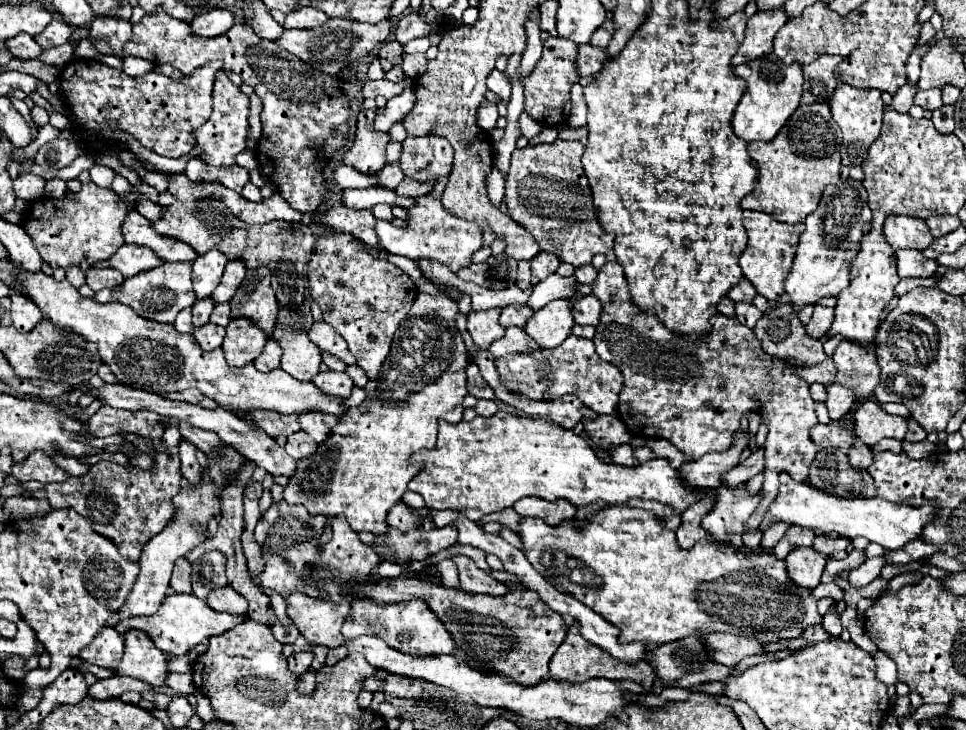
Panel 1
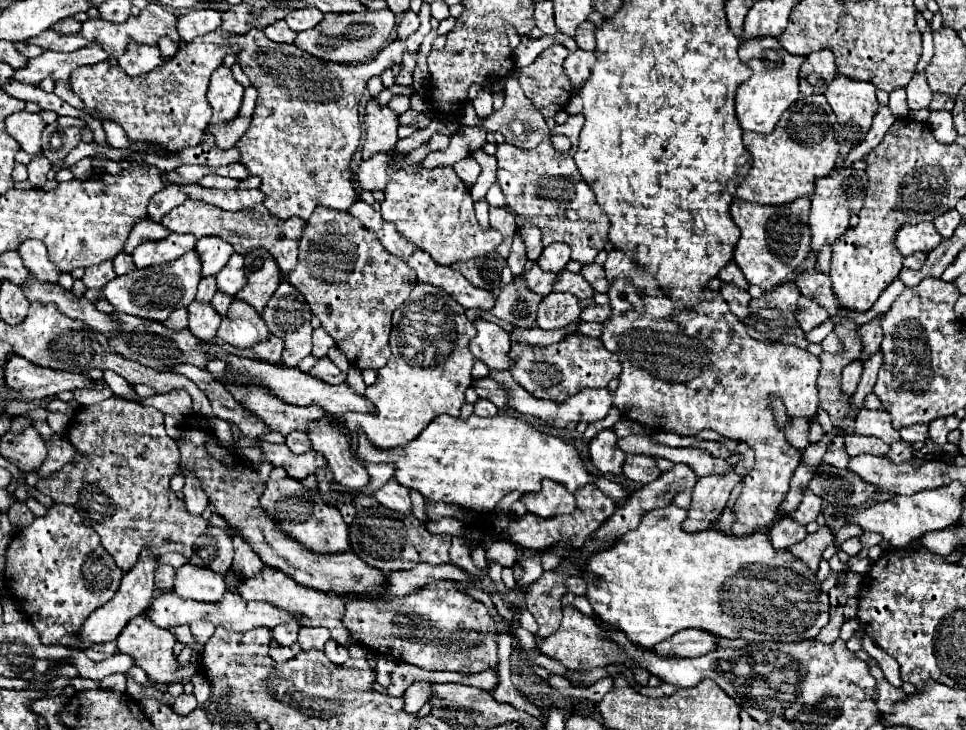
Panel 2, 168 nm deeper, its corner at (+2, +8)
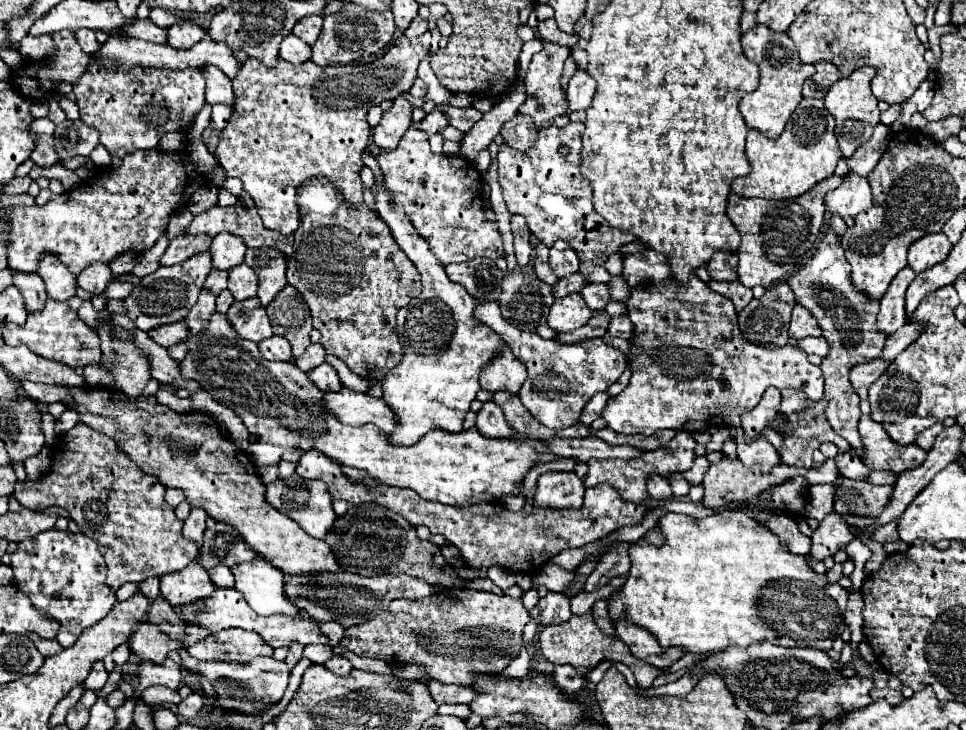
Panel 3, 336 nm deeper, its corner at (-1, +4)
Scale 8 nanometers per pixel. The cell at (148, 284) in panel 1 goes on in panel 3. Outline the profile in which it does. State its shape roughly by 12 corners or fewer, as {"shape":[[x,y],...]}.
{"shape":[[209,252],[157,268],[123,300],[143,332],[185,320]]}

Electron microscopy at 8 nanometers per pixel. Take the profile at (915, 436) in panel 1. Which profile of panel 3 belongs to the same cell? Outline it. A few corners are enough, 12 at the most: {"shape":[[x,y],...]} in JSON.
{"shape":[[943,424],[917,434],[915,444],[927,452],[933,446]]}

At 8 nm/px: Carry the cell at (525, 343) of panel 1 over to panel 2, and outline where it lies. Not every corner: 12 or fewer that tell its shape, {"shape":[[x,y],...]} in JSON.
{"shape":[[582,320],[566,330],[514,330],[512,340],[528,344],[556,344],[578,332]]}

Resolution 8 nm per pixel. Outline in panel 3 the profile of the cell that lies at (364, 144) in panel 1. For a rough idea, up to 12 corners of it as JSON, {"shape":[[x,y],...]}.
{"shape":[[403,98],[373,128],[381,150],[395,150],[411,126],[413,106]]}

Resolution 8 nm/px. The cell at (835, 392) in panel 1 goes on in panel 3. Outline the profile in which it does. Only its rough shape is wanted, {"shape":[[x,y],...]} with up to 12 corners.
{"shape":[[875,358],[851,370],[851,384],[861,400],[889,364]]}

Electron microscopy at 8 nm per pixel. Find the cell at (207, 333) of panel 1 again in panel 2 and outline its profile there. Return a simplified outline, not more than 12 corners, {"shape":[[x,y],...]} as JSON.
{"shape":[[210,304],[188,306],[190,332],[210,340],[220,326],[220,314]]}

